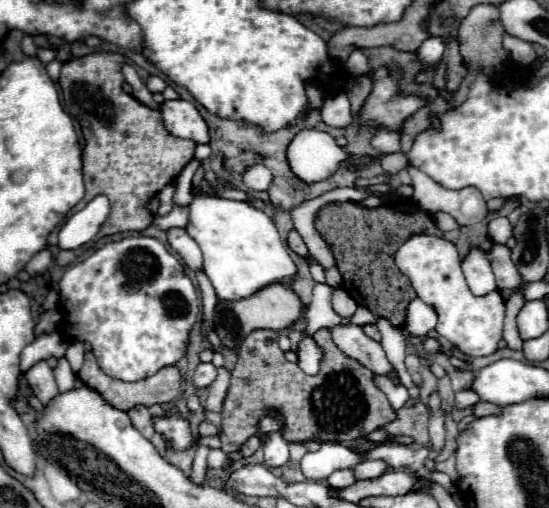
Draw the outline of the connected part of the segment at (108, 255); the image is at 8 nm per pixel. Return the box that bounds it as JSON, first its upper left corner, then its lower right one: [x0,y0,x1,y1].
[60,235,198,381]

